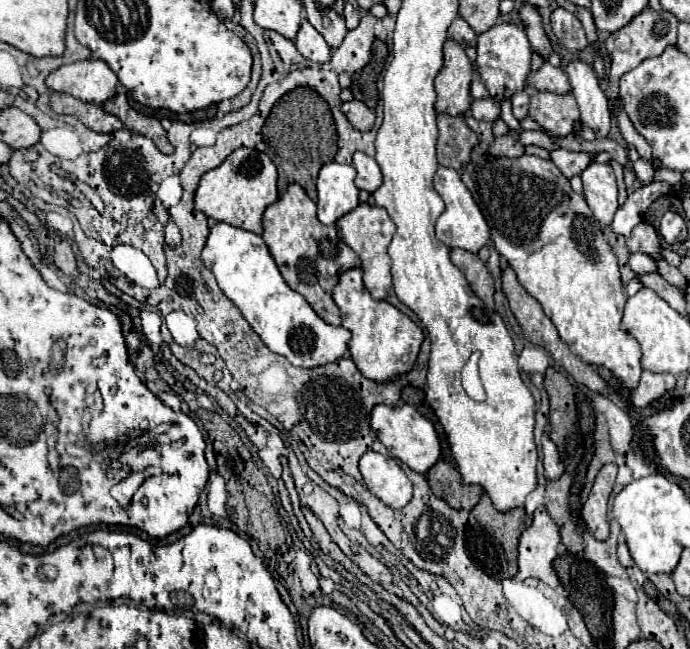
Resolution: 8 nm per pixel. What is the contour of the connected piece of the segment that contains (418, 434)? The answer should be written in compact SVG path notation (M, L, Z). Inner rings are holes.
M379 405L371 411L371 429L377 433L379 441L387 447L389 455L393 459L399 459L405 463L411 471L425 475L439 459L441 447L435 433L435 427L431 421L427 421L413 405L399 405L399 407L387 407Z

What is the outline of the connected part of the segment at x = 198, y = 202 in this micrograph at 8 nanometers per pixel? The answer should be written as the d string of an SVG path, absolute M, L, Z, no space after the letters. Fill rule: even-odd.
M237 149L217 169L201 177L199 189L195 193L195 209L215 221L223 221L227 225L261 235L263 211L277 199L277 169L273 161L261 151Z

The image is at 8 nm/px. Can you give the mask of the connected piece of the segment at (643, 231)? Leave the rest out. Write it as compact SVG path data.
M639 223L631 235L627 237L627 249L629 253L647 253L649 257L657 257L659 255L659 237L657 231L653 229L651 223Z

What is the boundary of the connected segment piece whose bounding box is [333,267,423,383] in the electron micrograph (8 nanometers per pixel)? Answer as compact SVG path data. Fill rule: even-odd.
M359 267L345 271L339 277L339 283L333 289L333 301L341 311L343 327L349 329L353 335L349 351L363 377L377 383L387 383L413 369L423 341L423 331L415 321L411 321L391 303L375 301L363 285L363 271Z

